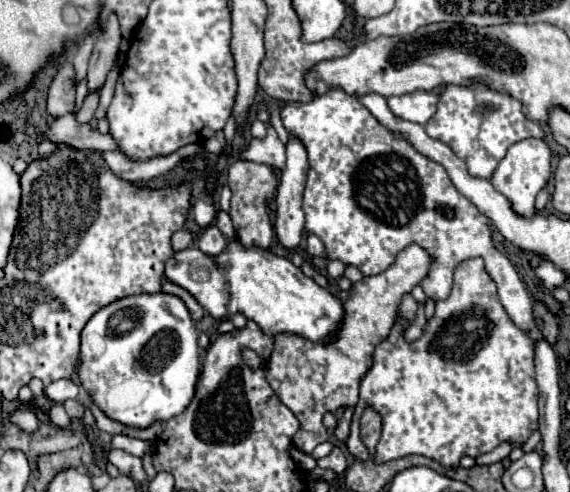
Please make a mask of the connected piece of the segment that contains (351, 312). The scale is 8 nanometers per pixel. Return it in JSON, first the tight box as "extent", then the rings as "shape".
{"extent":[264,244,430,454],"shape":[[[410,244],[386,272],[366,276],[352,286],[352,292],[340,292],[338,296],[346,304],[346,320],[342,322],[342,330],[338,330],[334,344],[310,344],[310,340],[302,340],[300,336],[278,336],[274,340],[274,352],[264,364],[266,380],[282,404],[286,404],[300,422],[300,430],[292,440],[298,450],[310,454],[318,444],[328,440],[326,426],[322,424],[324,412],[336,412],[342,406],[354,406],[358,402],[358,384],[372,366],[374,348],[388,338],[398,318],[402,296],[422,284],[430,266],[430,252],[418,244]]]}

